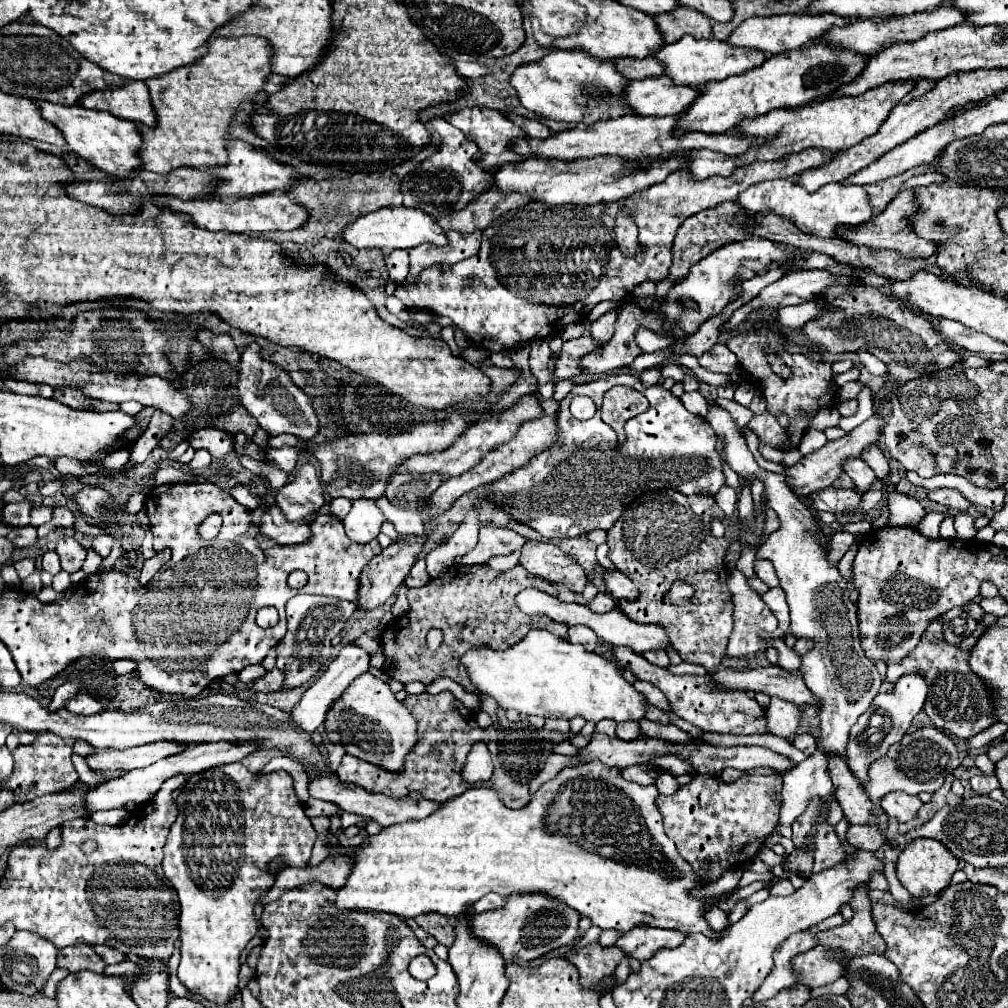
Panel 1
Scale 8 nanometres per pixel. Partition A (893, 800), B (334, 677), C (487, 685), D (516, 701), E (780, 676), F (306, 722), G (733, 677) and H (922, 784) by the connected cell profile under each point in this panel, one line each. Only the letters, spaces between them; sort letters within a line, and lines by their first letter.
A
B F
C D
E G
H

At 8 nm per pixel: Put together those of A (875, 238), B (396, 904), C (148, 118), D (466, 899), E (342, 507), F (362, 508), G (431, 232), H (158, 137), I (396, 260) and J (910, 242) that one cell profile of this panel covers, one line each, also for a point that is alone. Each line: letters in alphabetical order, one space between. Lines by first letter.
A J
B D
C
E
F
G
H
I

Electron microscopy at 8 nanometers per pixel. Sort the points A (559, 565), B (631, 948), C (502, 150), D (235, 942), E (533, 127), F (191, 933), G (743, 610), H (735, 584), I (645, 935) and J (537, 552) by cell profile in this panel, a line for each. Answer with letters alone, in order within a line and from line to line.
A J
B I
C
D F
E
G H

